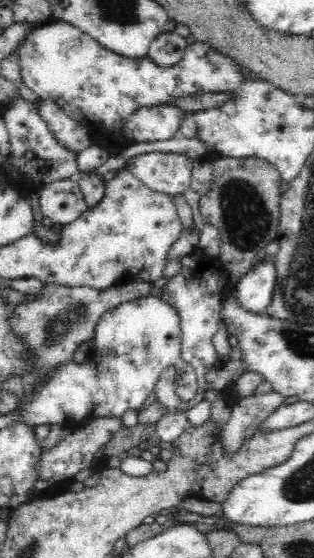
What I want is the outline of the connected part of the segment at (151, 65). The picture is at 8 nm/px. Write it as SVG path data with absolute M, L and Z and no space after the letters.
M52 21L32 29L17 51L21 65L21 79L38 98L53 101L67 116L91 134L104 130L114 133L116 125L123 124L137 110L148 106L168 105L180 98L202 94L232 92L245 81L241 65L231 57L216 51L202 41L188 42L182 59L172 67L160 67L148 56L130 59L100 45L93 37L64 21Z

